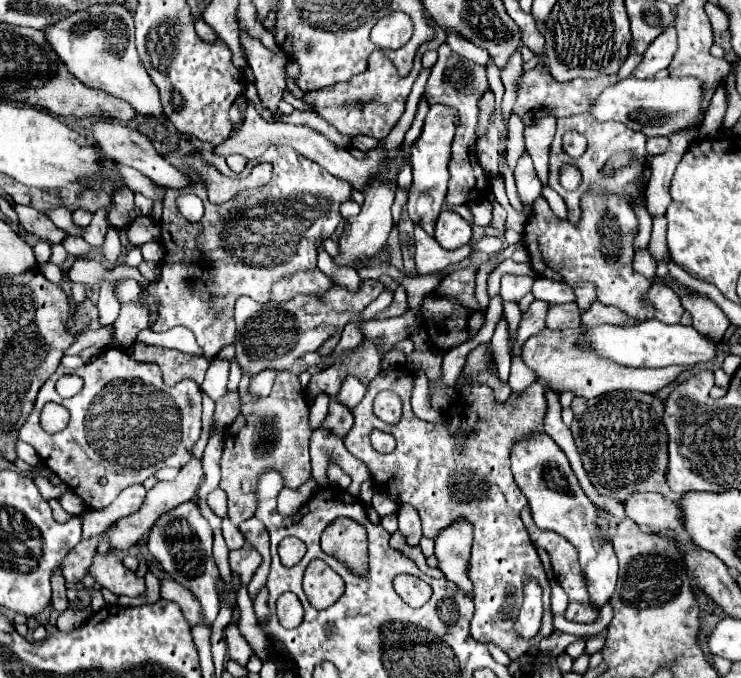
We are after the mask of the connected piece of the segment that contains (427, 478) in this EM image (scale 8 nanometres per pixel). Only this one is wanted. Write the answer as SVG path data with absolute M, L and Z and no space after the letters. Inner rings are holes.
M392 367L392 369L382 369L374 381L368 385L368 391L364 395L364 399L360 401L358 407L354 407L354 427L350 429L350 433L344 439L346 449L360 461L364 461L374 477L376 489L380 487L382 493L386 493L394 503L396 509L394 513L400 511L400 507L404 503L412 505L420 519L422 519L422 531L430 531L430 517L454 517L454 521L468 521L474 529L474 543L472 543L472 559L470 559L470 581L474 583L474 617L470 621L470 631L474 635L474 639L478 639L480 643L494 643L498 645L512 661L518 659L520 655L524 655L532 645L536 645L538 641L542 641L544 637L548 637L552 633L552 611L550 611L550 585L546 579L546 573L542 569L540 557L536 553L536 547L532 545L524 523L520 519L520 511L522 507L528 503L524 493L518 491L518 485L512 477L510 471L510 449L516 443L518 437L528 437L534 431L542 431L544 425L544 415L546 415L546 397L544 397L544 387L542 383L534 381L530 387L526 387L522 393L518 395L510 395L508 401L504 403L496 403L492 389L488 385L482 383L470 383L466 379L466 389L468 389L468 397L460 399L458 403L450 405L450 409L446 411L446 415L442 417L440 423L426 423L420 421L410 407L410 397L412 397L412 371L408 371L406 367ZM390 389L394 393L398 393L402 397L404 403L404 413L400 423L396 425L386 425L384 421L380 421L374 413L372 413L372 401L374 397L384 391ZM374 429L382 429L388 431L390 435L396 437L398 445L396 451L390 455L382 455L376 453L370 445L370 433ZM524 579L536 579L538 585L542 587L542 601L544 601L544 615L542 615L542 625L540 625L540 633L532 639L524 639L516 633L514 623L516 617L520 613L520 605L522 605L522 597L524 597Z

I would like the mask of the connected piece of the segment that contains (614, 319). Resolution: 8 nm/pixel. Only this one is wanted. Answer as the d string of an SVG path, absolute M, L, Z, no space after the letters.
M594 301L594 305L582 315L582 323L592 327L592 325L636 325L638 321L634 317L624 317L620 309L612 309L608 305Z

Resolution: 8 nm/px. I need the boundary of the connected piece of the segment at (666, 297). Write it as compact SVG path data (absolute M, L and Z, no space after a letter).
M652 283L652 287L648 289L648 301L652 301L652 307L656 309L656 317L654 319L664 321L668 325L678 323L682 313L684 313L678 295L668 285Z

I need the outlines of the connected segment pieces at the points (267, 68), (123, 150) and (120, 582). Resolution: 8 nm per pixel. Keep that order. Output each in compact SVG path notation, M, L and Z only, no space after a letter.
M240 31L240 43L248 51L248 65L252 67L256 77L254 85L258 89L262 107L274 115L286 87L288 55L284 51L274 53L266 49L258 39L250 39L244 31Z
M98 121L94 123L94 129L92 129L94 137L98 139L98 145L100 145L100 151L112 159L114 163L118 165L128 165L128 167L134 167L138 169L140 173L144 173L146 177L150 177L156 185L162 185L162 187L172 187L172 189L182 189L182 187L188 187L192 183L192 179L176 169L174 165L170 165L168 161L164 161L164 157L154 149L154 145L148 141L148 137L144 137L142 133L138 133L136 129L130 129L130 127L124 127L120 123L112 123L112 121Z
M96 553L88 573L94 577L94 581L98 581L104 589L112 591L114 595L138 597L146 591L144 579L138 579L136 573L126 569L116 553Z

